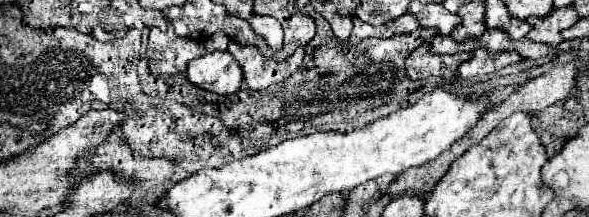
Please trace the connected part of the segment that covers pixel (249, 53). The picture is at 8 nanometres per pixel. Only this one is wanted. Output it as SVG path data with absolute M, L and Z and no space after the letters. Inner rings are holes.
M235 41L229 43L229 53L241 65L247 87L257 91L257 89L265 89L269 85L277 85L277 83L285 81L289 75L293 75L303 63L305 49L297 47L295 53L291 57L287 57L283 63L263 57L261 51L253 45L239 45Z

